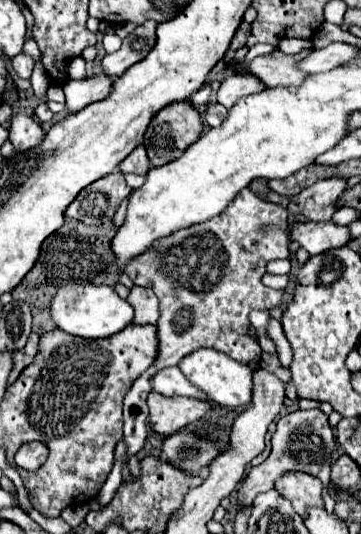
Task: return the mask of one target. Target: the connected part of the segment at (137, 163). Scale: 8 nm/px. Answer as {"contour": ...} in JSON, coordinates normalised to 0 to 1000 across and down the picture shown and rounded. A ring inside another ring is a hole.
{"contour":[[[380,273],[380,281],[368,281],[368,288],[357,288],[357,296],[346,296],[346,303],[335,303],[330,318],[341,326],[363,322],[363,326],[407,326],[413,322],[413,296],[402,285],[402,273]]]}

